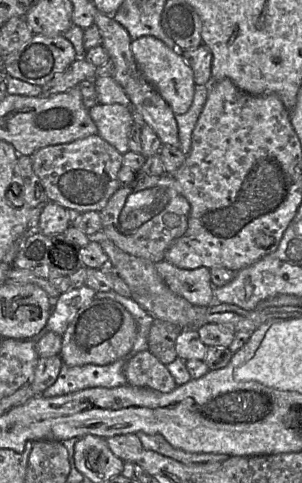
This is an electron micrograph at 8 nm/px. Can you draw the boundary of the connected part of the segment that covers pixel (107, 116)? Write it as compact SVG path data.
M98 103L88 110L97 126L97 134L121 154L128 152L129 132L136 122L133 109L121 104Z

